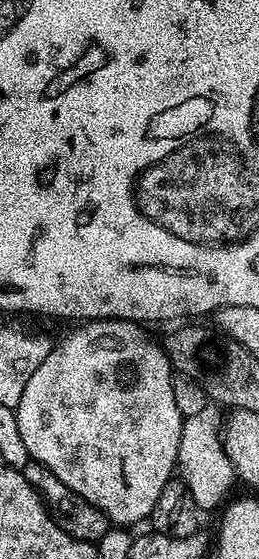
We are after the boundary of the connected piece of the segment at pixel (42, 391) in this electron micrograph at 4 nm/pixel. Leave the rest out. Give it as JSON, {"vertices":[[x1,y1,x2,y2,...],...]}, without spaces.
{"vertices":[[95,319,83,322,63,343,55,342,51,346,48,357,44,357,40,369,28,377,28,385,24,385,24,397,20,397,16,408,18,424,20,425,20,438,24,440,24,449,28,449,31,460,47,467,59,481,74,495,79,495,86,502,98,507,105,514,111,524,127,529,133,528,133,523,149,520,152,509,164,493,164,485,168,485,175,474,174,463,179,462,178,450,182,440,182,425,184,417,180,413,180,405,176,405,174,380,176,372,170,366,170,359,166,356,163,344,158,343,149,335,145,326,130,323,126,319]]}

